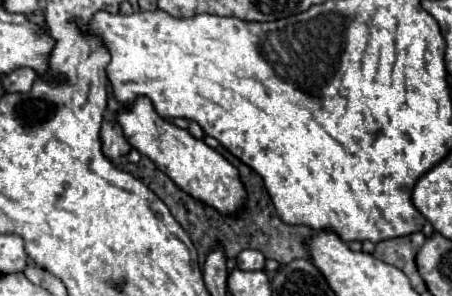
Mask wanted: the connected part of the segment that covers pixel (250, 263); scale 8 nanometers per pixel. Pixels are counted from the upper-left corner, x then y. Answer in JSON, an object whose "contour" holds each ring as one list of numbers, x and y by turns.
{"contour":[[254,250,240,252,236,258,236,268,240,268,240,270,264,270,262,252,254,252]]}

